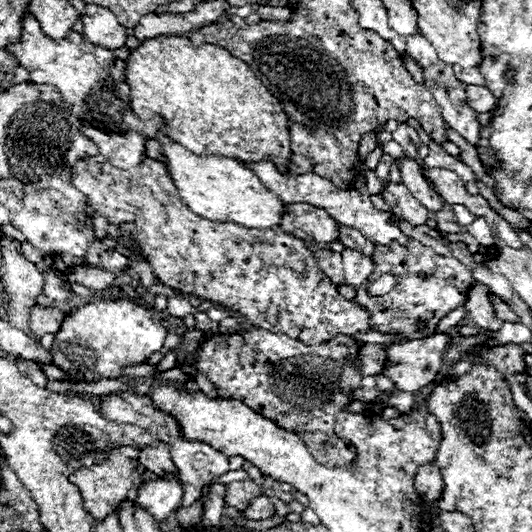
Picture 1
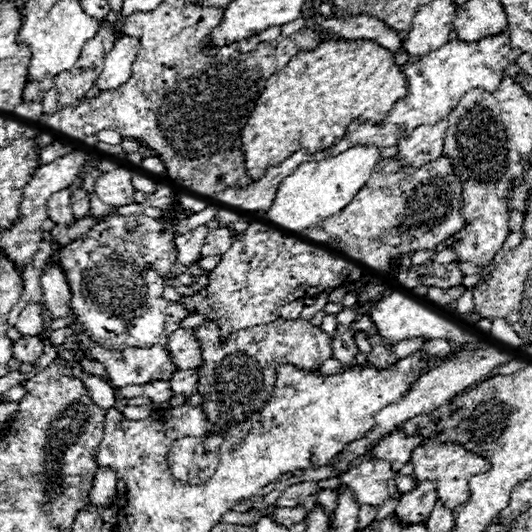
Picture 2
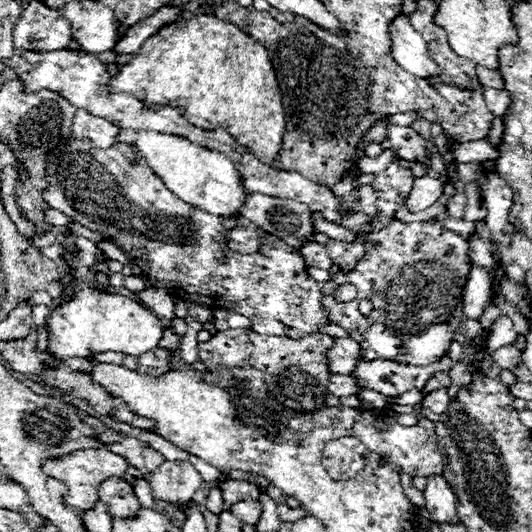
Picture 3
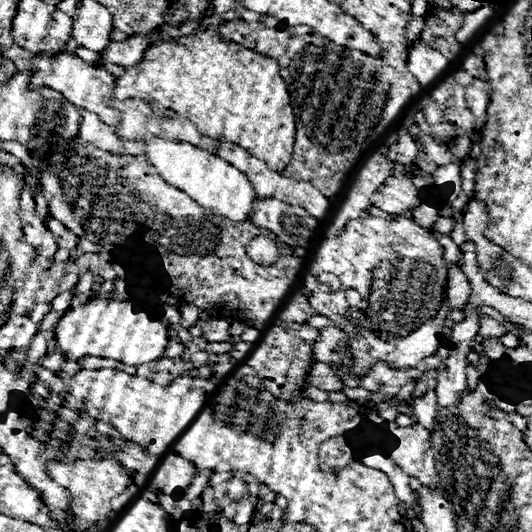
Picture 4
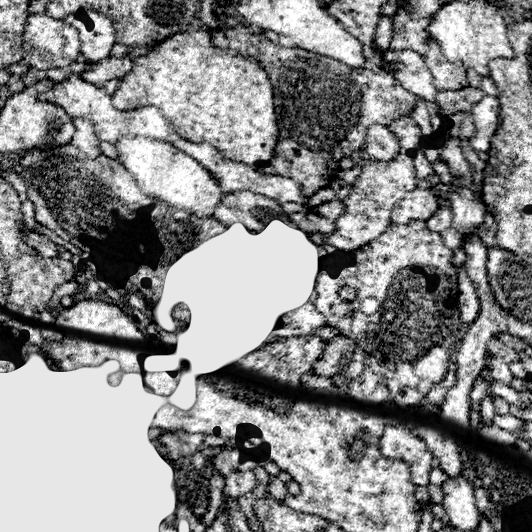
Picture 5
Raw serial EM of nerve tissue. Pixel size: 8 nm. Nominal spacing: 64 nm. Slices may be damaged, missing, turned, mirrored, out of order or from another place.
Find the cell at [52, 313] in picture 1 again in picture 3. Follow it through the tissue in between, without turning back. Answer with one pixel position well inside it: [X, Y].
[19, 324]

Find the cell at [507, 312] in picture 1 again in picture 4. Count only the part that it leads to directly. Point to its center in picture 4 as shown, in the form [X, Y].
[489, 327]

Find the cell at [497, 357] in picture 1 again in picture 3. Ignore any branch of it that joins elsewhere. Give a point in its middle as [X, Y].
[508, 358]

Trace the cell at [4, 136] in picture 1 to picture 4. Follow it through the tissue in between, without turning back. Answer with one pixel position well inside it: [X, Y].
[37, 119]

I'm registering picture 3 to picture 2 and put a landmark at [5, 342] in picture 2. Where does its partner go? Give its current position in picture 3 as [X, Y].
[528, 350]

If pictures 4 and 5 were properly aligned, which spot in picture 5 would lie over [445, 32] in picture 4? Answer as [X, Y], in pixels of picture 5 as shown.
[417, 26]

